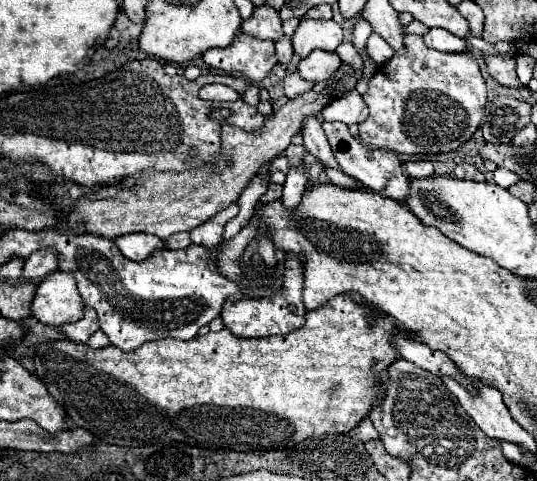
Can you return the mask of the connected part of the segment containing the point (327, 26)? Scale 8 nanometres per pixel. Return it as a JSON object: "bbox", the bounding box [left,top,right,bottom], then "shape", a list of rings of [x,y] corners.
{"bbox":[293,19,343,57],"shape":[[[301,19],[293,33],[293,51],[299,57],[307,57],[313,49],[335,51],[343,41],[343,29],[333,19]]]}

